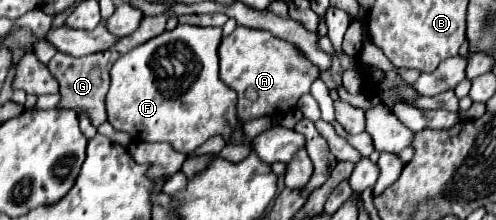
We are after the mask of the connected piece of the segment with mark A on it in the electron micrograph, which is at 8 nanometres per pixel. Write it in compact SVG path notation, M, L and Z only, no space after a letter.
M237 26L231 36L225 36L219 46L221 80L237 93L239 124L232 134L231 143L243 138L243 124L261 116L285 114L295 108L297 100L309 92L313 80L319 76L317 66L301 58L293 44L269 34L267 30L249 30Z

